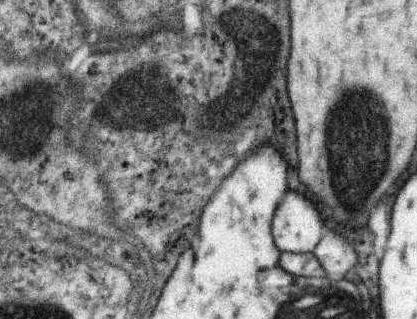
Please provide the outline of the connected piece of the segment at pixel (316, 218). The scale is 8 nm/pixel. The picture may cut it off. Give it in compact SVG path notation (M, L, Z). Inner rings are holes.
M290 191L290 195L286 195L286 203L282 203L282 207L278 209L278 219L273 219L273 238L278 239L278 247L282 252L307 254L313 252L323 238L322 225L324 223L312 201L296 191Z

